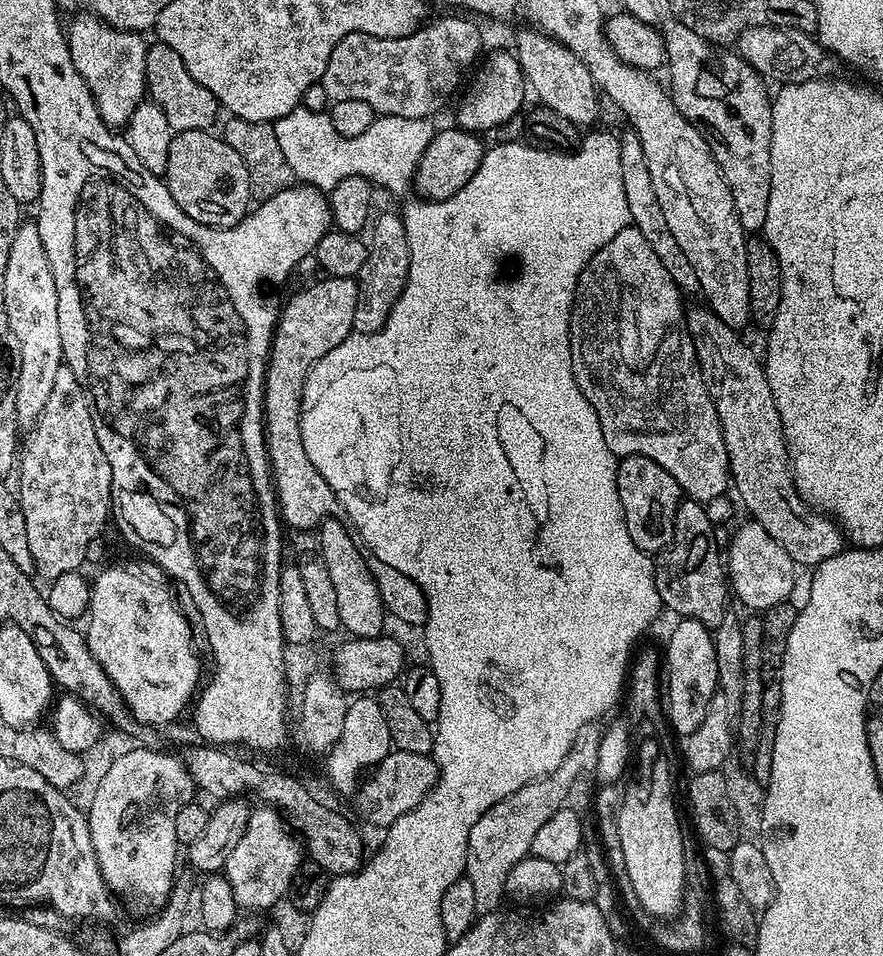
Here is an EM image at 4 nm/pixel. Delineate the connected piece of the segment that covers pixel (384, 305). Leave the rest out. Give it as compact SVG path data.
M384 212L371 225L372 240L367 241L368 253L358 277L357 309L354 311L353 329L358 332L378 332L390 318L394 302L406 286L410 274L410 242L406 238L403 215Z

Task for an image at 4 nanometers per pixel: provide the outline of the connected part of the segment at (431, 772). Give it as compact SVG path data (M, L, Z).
M393 750L386 758L382 758L367 775L363 777L364 785L362 785L362 780L359 787L355 789L357 790L356 812L366 823L373 824L374 827L380 828L379 830L387 830L397 818L410 811L424 797L424 793L428 791L438 773L436 761L431 755L423 756Z

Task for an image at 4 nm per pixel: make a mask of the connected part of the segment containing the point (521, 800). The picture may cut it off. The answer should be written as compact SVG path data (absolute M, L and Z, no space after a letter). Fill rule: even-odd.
M589 726L580 733L575 744L573 744L568 757L548 776L542 776L539 780L532 780L526 786L514 790L514 794L506 798L497 800L474 822L474 830L470 830L470 842L466 846L466 862L464 863L464 876L470 882L472 887L472 905L477 913L495 912L501 907L500 899L505 899L504 882L508 877L510 870L514 868L519 860L532 851L534 834L538 834L538 829L546 823L558 809L565 807L568 791L576 784L576 779L584 772L584 767L591 765L598 758L598 746L601 735L601 729L596 726Z

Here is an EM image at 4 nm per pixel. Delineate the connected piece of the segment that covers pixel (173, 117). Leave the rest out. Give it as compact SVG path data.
M163 46L149 47L146 54L146 78L144 79L147 95L151 103L156 104L166 114L166 122L172 127L173 133L186 130L208 130L213 127L216 115L221 115L219 102L194 78L181 64L179 58Z

